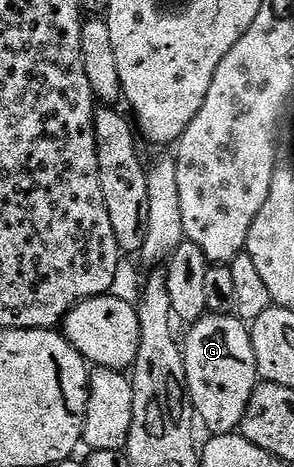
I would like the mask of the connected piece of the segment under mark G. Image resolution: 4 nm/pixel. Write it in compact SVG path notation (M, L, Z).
M209 313L201 320L192 322L188 329L189 334L183 337L187 387L189 388L189 398L193 401L193 408L200 424L202 421L210 429L208 432L213 435L240 430L241 420L247 411L247 403L259 384L255 347L253 346L250 326L236 315Z

